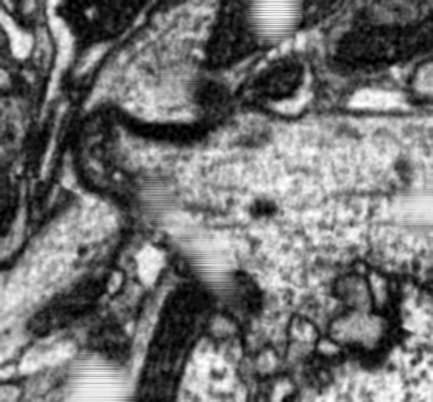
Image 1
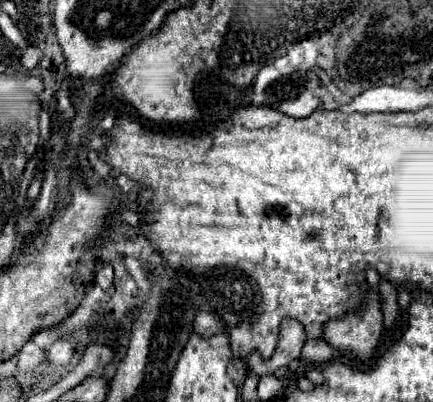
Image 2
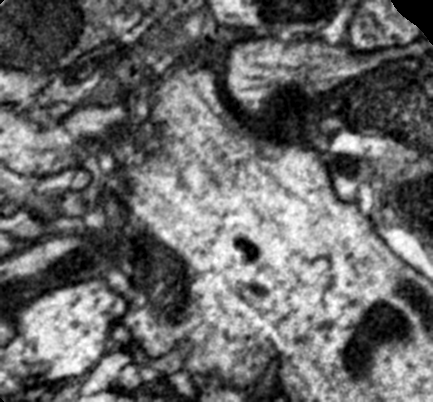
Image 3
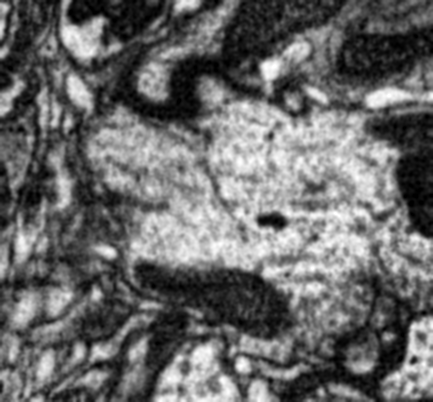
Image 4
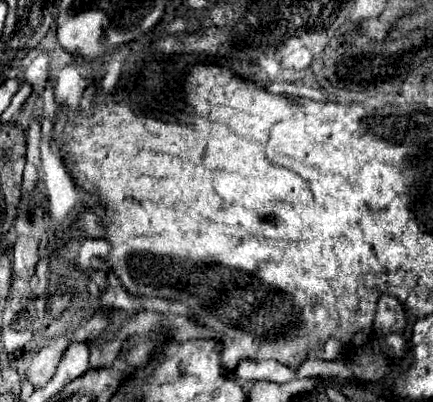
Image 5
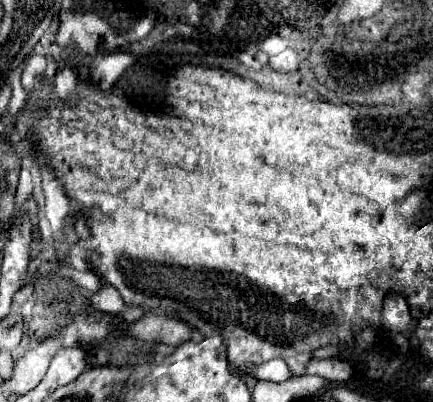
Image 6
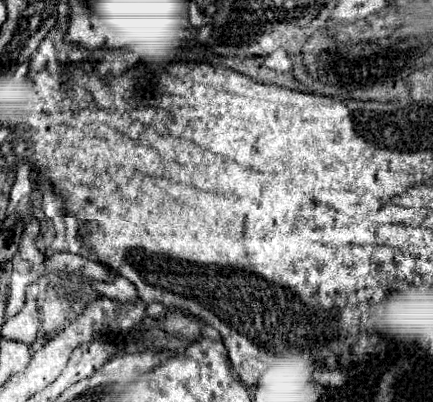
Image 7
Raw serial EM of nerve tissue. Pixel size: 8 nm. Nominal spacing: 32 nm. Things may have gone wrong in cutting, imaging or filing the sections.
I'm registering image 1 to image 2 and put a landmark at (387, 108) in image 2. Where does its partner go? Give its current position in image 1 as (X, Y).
(377, 108)

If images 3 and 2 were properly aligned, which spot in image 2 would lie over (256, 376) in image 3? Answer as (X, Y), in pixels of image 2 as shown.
(368, 299)

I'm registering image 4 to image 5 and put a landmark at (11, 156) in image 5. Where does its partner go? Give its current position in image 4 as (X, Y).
(18, 156)

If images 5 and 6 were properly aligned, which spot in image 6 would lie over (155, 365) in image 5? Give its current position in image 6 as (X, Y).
(153, 364)

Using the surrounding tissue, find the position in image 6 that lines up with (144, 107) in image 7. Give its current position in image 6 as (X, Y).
(147, 110)

